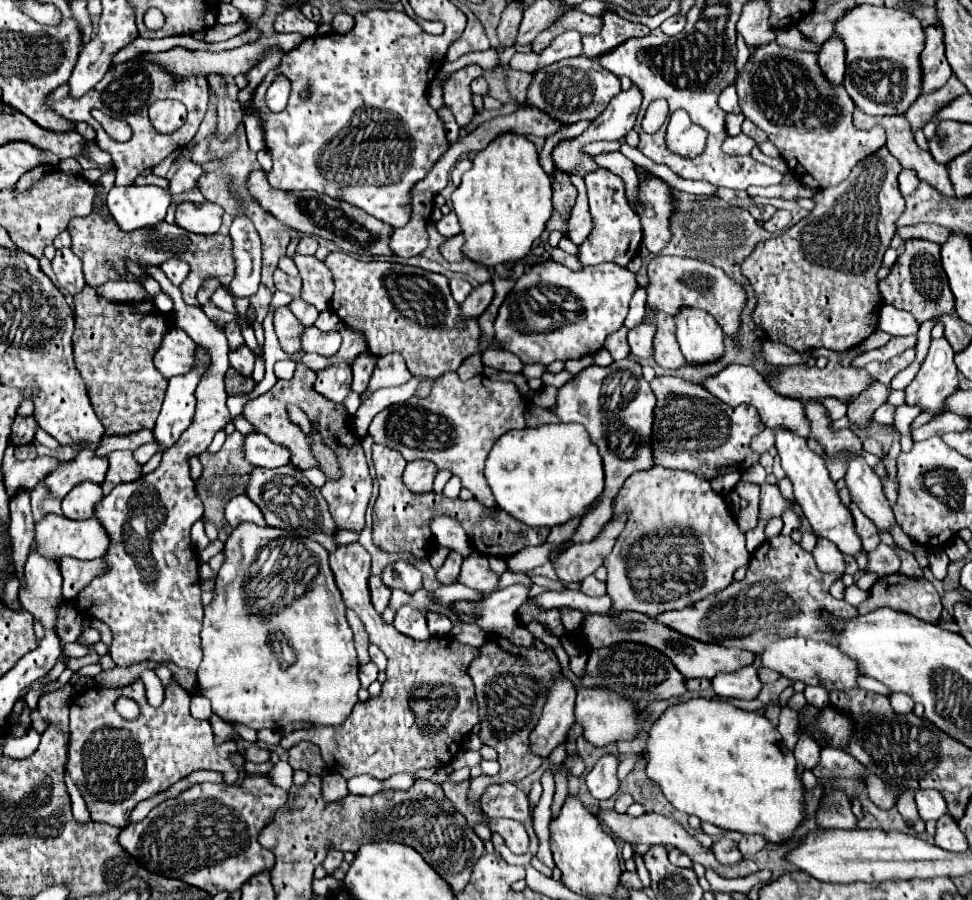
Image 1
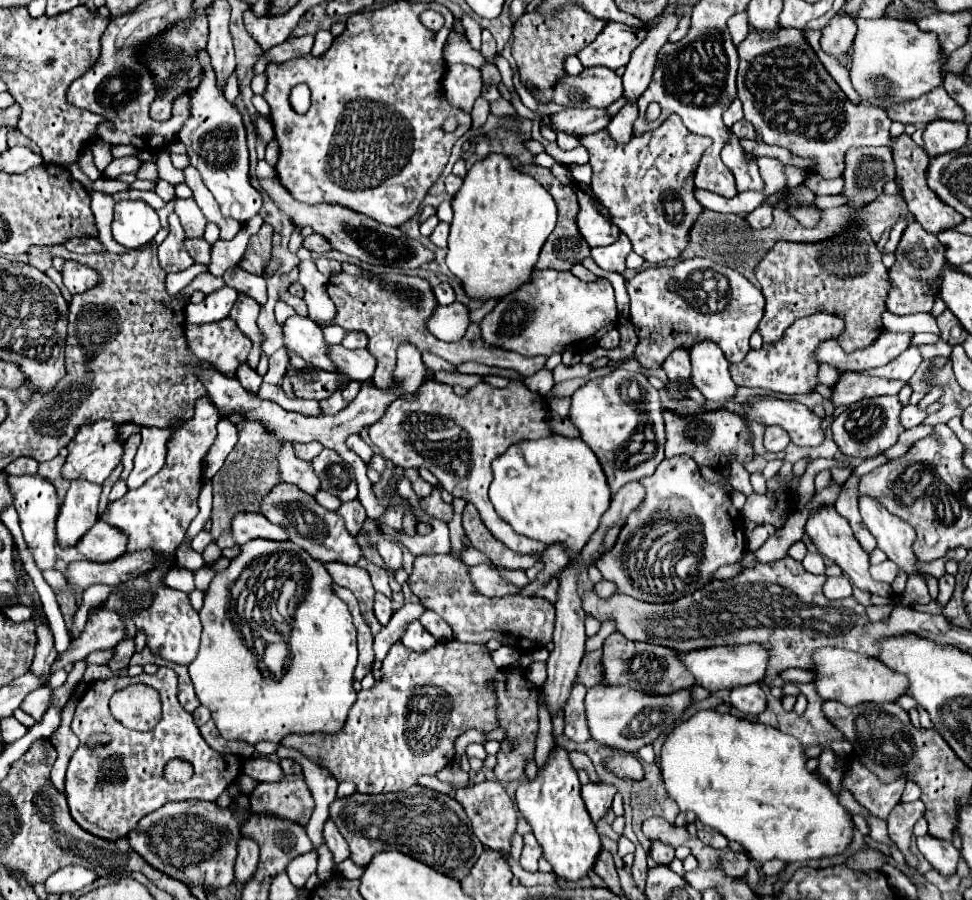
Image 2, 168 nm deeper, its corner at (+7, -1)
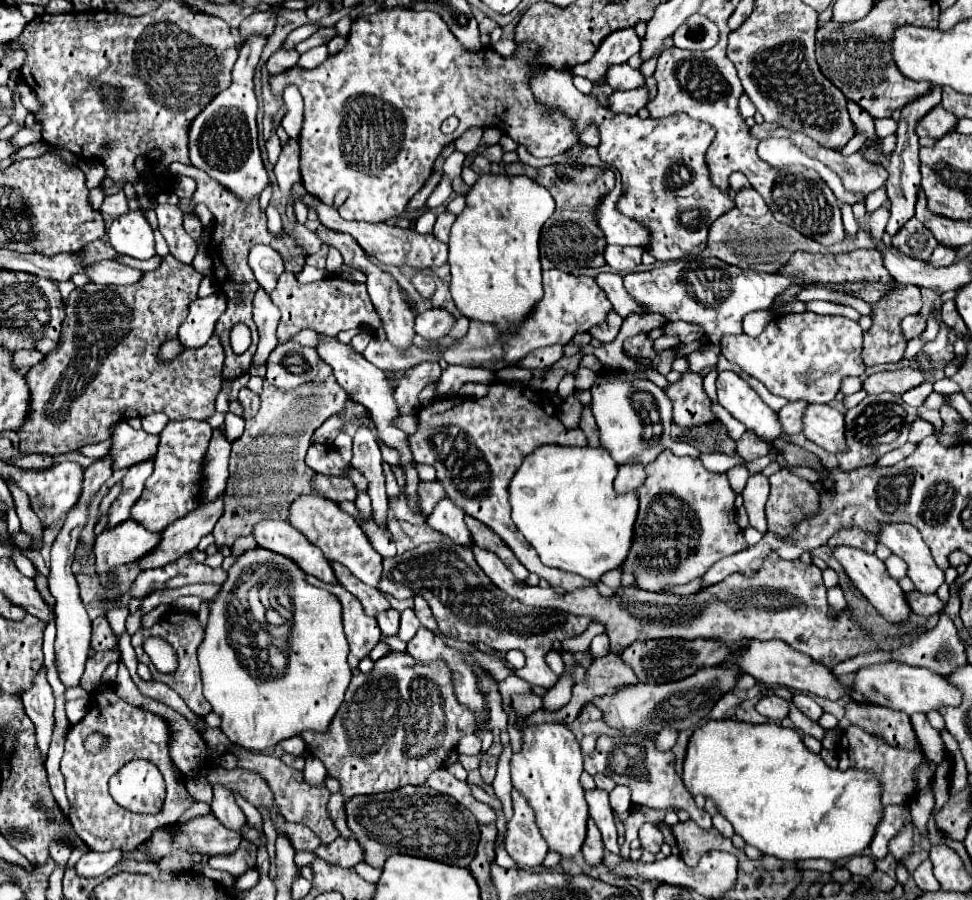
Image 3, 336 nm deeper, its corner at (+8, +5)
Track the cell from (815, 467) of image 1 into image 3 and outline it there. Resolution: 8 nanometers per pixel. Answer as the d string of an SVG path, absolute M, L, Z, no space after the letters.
M835 548L833 550L833 556L841 562L841 566L845 568L847 576L851 578L851 582L863 592L863 596L875 606L875 610L889 622L889 624L905 624L909 620L909 614L911 614L911 608L907 604L907 598L905 598L905 592L901 590L899 582L895 578L891 578L887 574L887 568L885 564L875 556L875 554L867 554L863 550L857 550L857 548Z

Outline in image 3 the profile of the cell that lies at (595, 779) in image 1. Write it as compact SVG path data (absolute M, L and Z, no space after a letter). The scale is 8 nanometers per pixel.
M591 790L585 792L585 800L589 806L589 814L595 820L597 828L601 830L603 836L603 846L605 850L613 852L619 856L619 844L617 844L617 828L613 820L613 810L609 806L609 794L605 790Z

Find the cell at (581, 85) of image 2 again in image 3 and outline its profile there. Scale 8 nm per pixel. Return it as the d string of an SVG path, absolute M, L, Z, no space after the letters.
M617 64L611 66L607 76L605 76L607 84L615 90L633 90L639 86L645 86L645 78L637 68L631 68L629 64Z

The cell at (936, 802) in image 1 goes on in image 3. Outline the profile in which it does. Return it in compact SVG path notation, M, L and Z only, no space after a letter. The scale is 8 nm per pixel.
M907 824L905 830L903 830L897 838L893 838L893 842L889 844L891 854L893 854L895 858L903 858L903 856L907 856L907 854L911 852L911 848L913 848L911 838L913 838L913 830L911 830L911 824Z

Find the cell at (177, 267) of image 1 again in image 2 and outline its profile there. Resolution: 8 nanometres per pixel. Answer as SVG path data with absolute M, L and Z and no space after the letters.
M170 214L170 234L168 238L158 246L158 260L164 272L182 272L188 266L194 264L194 260L188 256L188 252L184 250L182 242L184 242L184 230L176 218L176 214Z

